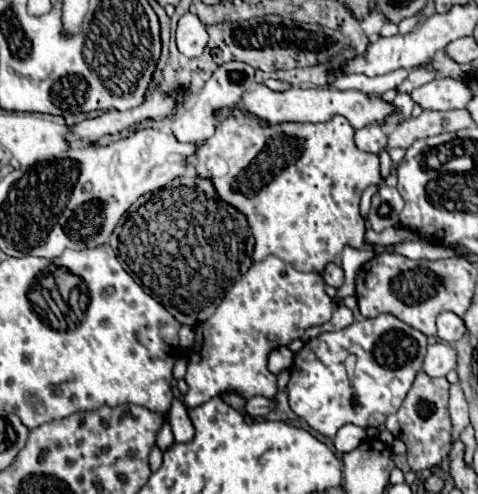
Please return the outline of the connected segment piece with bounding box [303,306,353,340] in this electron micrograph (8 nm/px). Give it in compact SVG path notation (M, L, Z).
M337 306L335 312L333 312L333 318L331 318L327 324L323 324L323 326L317 326L317 328L307 330L305 336L303 336L303 340L309 340L309 338L313 338L313 336L317 336L317 334L321 334L321 332L343 330L343 328L347 328L349 324L353 324L353 314L351 314L351 310L349 310L347 306Z

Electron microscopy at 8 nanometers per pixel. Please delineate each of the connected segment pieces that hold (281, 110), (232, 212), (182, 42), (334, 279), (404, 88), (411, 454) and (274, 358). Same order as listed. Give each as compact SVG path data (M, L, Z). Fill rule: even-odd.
M259 84L257 90L251 90L243 94L243 98L235 104L239 110L249 112L251 116L269 122L269 124L283 124L283 122L329 122L333 116L341 114L349 120L349 124L357 130L369 124L383 124L387 116L395 112L395 106L391 102L385 102L381 98L367 96L357 90L337 92L327 88L291 88L285 92L273 92L267 86Z
M173 180L161 190L143 194L135 204L131 204L125 216L121 216L113 230L113 238L119 242L117 256L125 264L131 278L145 292L151 292L151 296L155 294L155 298L181 324L187 326L197 326L215 312L225 292L237 282L239 276L249 270L255 250L255 238L245 214L221 200L211 180Z
M187 12L179 18L175 40L177 40L177 48L181 54L185 54L187 58L195 58L203 52L203 48L207 44L205 26L201 24L201 20L195 14Z
M327 264L325 270L323 270L323 278L325 278L325 282L327 282L329 286L339 288L339 286L343 284L343 270L341 270L341 266L337 266L337 264Z
M421 66L421 68L415 68L415 70L411 70L409 72L409 76L403 80L403 84L399 84L397 86L397 92L411 92L411 90L415 90L415 88L419 88L419 86L423 86L423 84L427 84L429 80L435 80L439 74L437 74L437 70L433 70L433 68L429 68L429 66Z
M419 372L401 408L395 414L391 414L385 422L387 430L395 438L405 442L407 460L413 472L421 472L431 466L437 466L449 454L449 448L453 444L453 434L451 434L451 418L447 410L447 396L449 396L447 392L449 392L447 378L431 378L425 372Z
M277 348L269 356L269 370L273 374L279 374L281 370L287 370L293 364L293 352L289 348Z

